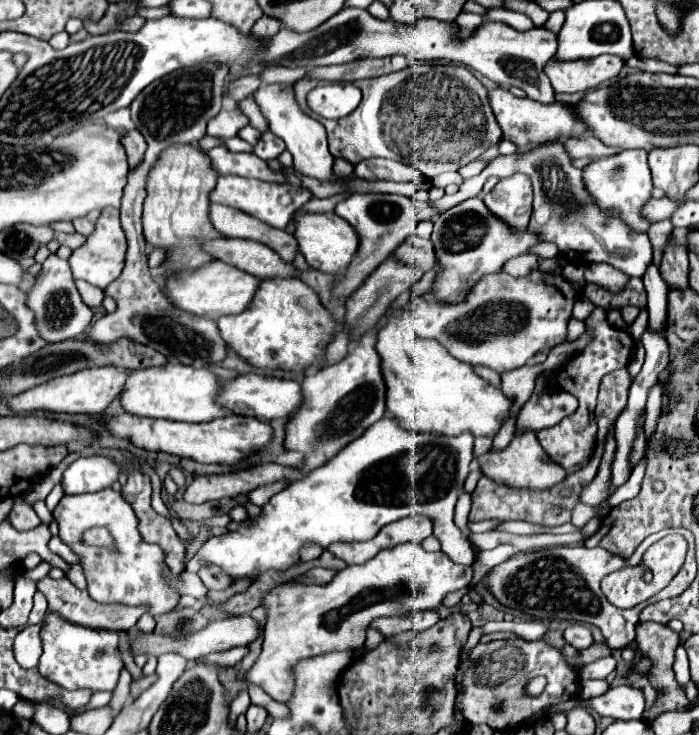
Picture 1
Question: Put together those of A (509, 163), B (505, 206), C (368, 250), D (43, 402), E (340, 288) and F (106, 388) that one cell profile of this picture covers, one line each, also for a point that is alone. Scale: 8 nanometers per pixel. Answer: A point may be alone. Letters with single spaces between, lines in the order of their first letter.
A
B
C E
D F

